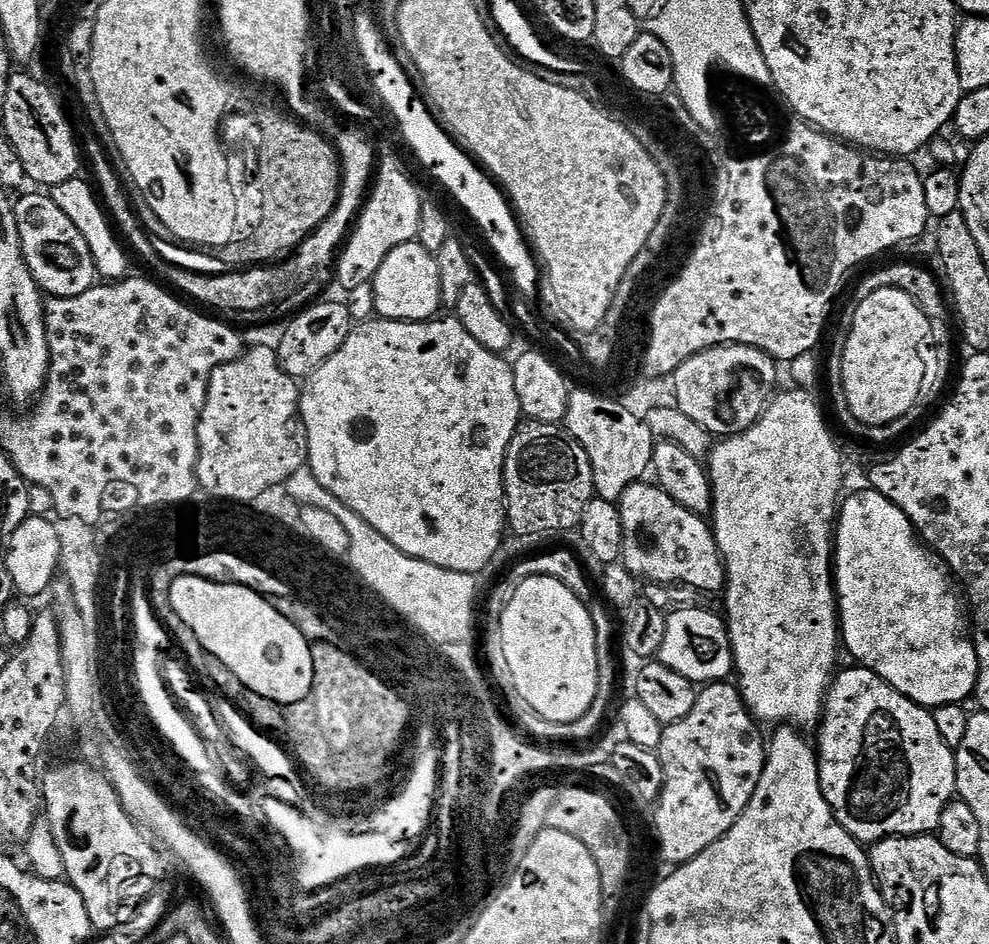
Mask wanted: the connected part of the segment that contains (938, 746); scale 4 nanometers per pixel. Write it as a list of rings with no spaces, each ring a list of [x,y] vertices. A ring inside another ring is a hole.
[[[851,666],[845,672],[837,671],[831,677],[831,681],[824,693],[823,715],[818,723],[820,737],[814,740],[814,751],[818,757],[820,766],[820,785],[822,794],[834,814],[834,818],[846,829],[861,845],[871,846],[878,840],[886,840],[890,836],[922,836],[932,834],[939,829],[940,814],[948,801],[953,799],[956,792],[956,754],[953,745],[947,744],[938,734],[938,726],[934,722],[932,712],[923,708],[921,704],[915,704],[910,698],[906,698],[896,688],[891,688],[878,674],[874,674],[869,668],[863,666]]]

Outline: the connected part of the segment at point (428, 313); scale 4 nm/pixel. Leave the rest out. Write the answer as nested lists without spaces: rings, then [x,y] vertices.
[[[418,242],[390,250],[382,266],[378,266],[371,285],[377,317],[386,320],[430,320],[439,313],[436,311],[442,301],[440,267],[436,265],[436,256]]]

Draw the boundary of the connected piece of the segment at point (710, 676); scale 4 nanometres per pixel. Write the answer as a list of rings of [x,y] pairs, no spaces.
[[[682,608],[665,617],[666,628],[659,663],[682,674],[693,684],[722,682],[731,677],[734,657],[725,621],[700,608]]]

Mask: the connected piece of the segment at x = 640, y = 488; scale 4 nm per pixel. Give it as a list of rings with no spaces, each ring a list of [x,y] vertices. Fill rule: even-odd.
[[[644,483],[630,484],[618,501],[620,525],[624,531],[623,563],[628,566],[632,566],[632,563],[640,564],[641,574],[660,584],[681,580],[704,592],[721,589],[725,585],[724,561],[709,521],[686,510],[686,506],[676,504],[674,498],[670,498],[670,494],[666,494],[655,483]],[[644,536],[652,540],[652,544],[645,548]]]

